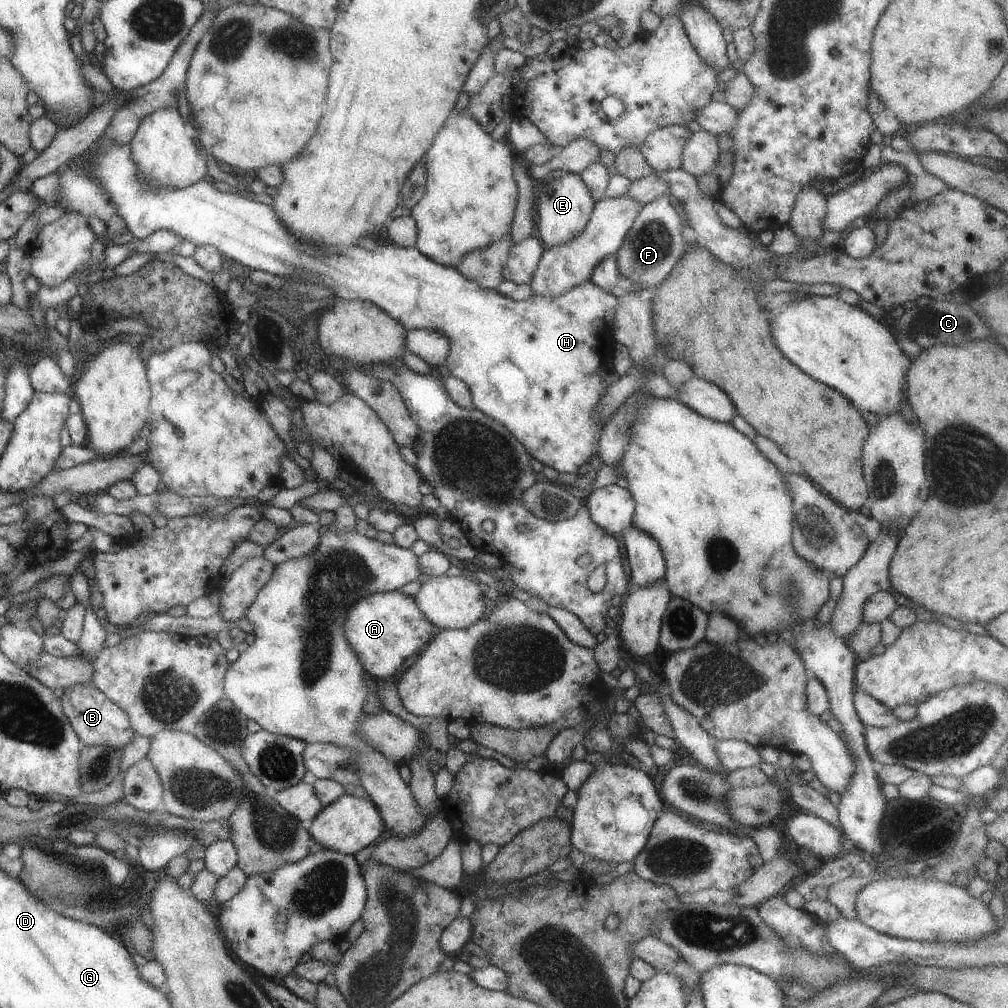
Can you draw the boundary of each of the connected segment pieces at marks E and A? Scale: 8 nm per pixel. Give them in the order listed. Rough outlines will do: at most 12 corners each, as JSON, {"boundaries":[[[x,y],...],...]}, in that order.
{"boundaries":[[[579,175],[543,178],[535,235],[556,247],[578,235],[594,200]],[[399,590],[354,602],[343,630],[363,672],[393,679],[440,630]]]}

